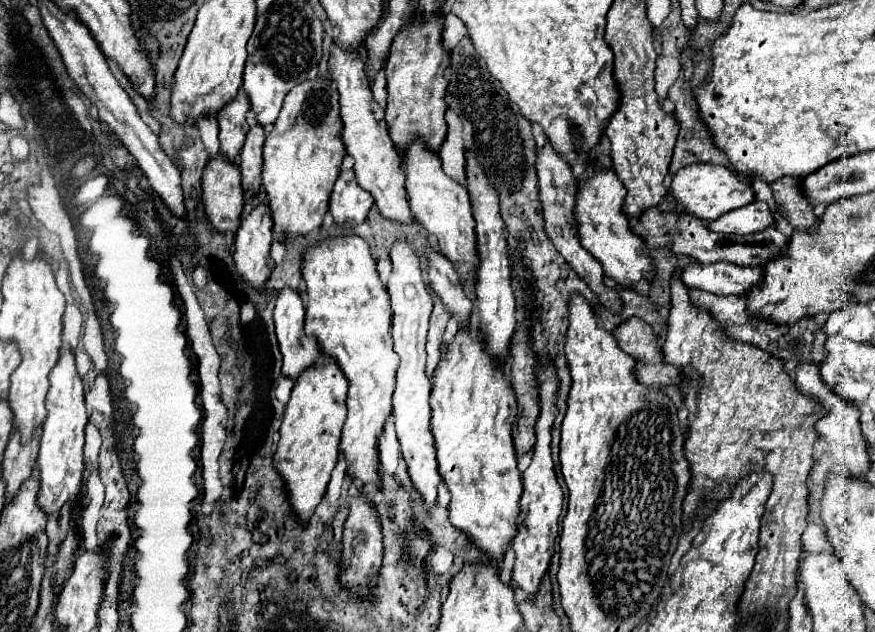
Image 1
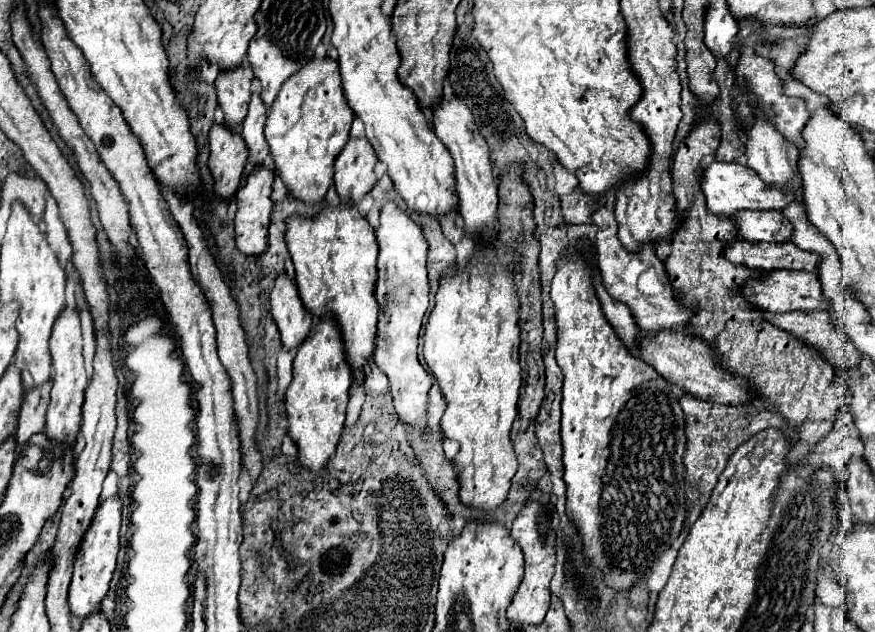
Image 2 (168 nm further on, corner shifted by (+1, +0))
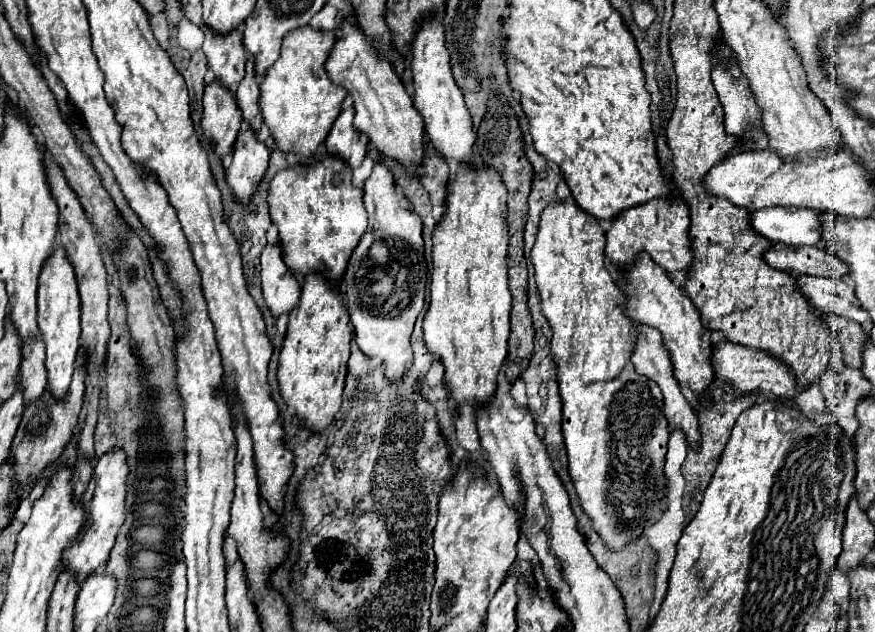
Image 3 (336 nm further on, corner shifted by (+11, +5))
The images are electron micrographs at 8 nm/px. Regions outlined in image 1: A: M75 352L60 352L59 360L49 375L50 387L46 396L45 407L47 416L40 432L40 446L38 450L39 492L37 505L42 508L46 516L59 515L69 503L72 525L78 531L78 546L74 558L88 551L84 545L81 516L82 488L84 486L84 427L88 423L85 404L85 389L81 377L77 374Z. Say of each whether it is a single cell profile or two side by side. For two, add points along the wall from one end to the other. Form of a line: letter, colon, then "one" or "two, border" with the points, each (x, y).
A: one

